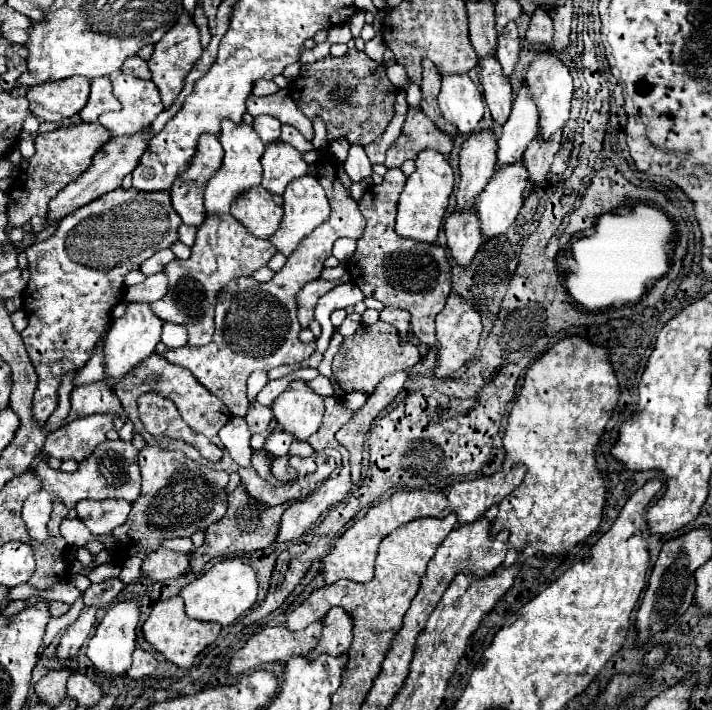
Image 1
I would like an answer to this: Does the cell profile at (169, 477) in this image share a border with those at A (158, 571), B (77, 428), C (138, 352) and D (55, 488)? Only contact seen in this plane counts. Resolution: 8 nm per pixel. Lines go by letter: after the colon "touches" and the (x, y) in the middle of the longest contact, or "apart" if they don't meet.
A: touches (153, 550)
B: apart
C: apart
D: touches (140, 477)

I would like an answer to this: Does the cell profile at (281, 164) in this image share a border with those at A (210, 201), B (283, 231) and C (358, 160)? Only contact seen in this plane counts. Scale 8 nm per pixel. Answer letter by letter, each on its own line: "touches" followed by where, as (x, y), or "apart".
A: touches (261, 164)
B: touches (291, 181)
C: apart

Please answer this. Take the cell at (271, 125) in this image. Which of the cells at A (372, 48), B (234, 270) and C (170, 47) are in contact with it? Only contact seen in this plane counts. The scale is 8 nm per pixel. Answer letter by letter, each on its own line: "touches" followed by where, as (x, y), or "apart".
A: apart
B: apart
C: apart

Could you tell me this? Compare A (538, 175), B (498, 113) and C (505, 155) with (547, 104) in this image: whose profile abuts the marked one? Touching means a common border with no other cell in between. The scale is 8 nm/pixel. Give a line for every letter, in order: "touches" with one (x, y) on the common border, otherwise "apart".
A: touches (549, 137)
B: apart
C: touches (535, 104)

